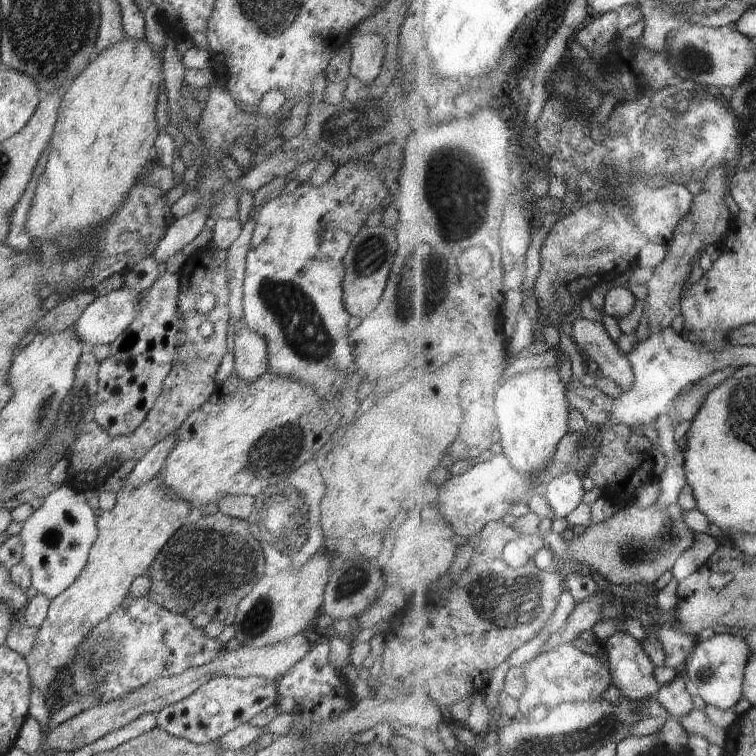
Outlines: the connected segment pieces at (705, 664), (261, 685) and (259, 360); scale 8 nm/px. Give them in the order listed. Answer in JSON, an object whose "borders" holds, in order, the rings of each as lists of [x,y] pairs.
{"borders":[[[[736,632],[716,634],[711,639],[698,643],[690,659],[687,675],[707,704],[722,710],[736,708],[738,702],[745,697],[744,681],[752,653],[752,646],[745,636],[738,636]]],[[[256,675],[244,678],[217,676],[202,684],[188,698],[161,709],[157,726],[170,736],[188,740],[195,745],[213,743],[227,732],[248,723],[268,706],[276,705],[278,697],[276,684],[266,678]]],[[[244,323],[231,335],[231,350],[234,352],[234,372],[246,381],[260,378],[268,371],[268,349],[263,338]]]]}

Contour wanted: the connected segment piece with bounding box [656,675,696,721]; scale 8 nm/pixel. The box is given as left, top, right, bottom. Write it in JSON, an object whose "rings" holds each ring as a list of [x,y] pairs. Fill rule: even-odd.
{"rings":[[[683,675],[668,683],[657,692],[657,700],[670,712],[671,716],[678,719],[692,714],[694,706],[694,696],[686,688],[686,676]]]}

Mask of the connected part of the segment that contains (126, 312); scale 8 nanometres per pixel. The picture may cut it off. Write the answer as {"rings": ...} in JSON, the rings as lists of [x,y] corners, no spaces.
{"rings":[[[124,286],[97,297],[74,325],[78,340],[87,351],[98,344],[111,345],[140,314],[138,304],[138,292]]]}

